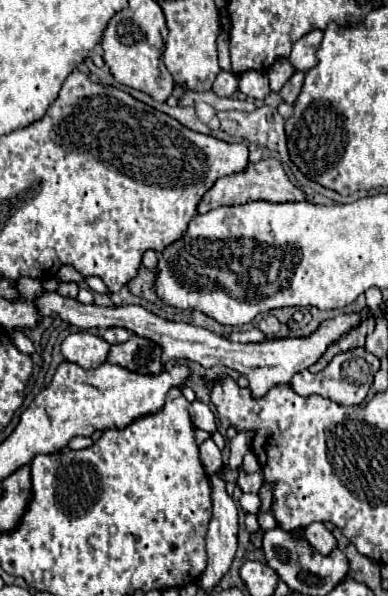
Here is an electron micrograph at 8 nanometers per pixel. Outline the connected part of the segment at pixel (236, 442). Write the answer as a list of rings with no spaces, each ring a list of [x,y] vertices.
[[[237,433],[237,437],[231,439],[231,443],[229,443],[229,447],[231,447],[229,461],[227,461],[227,465],[223,467],[223,471],[219,471],[219,475],[241,467],[241,461],[243,461],[243,455],[247,453],[247,449],[249,449],[251,437],[253,437],[253,433]]]

